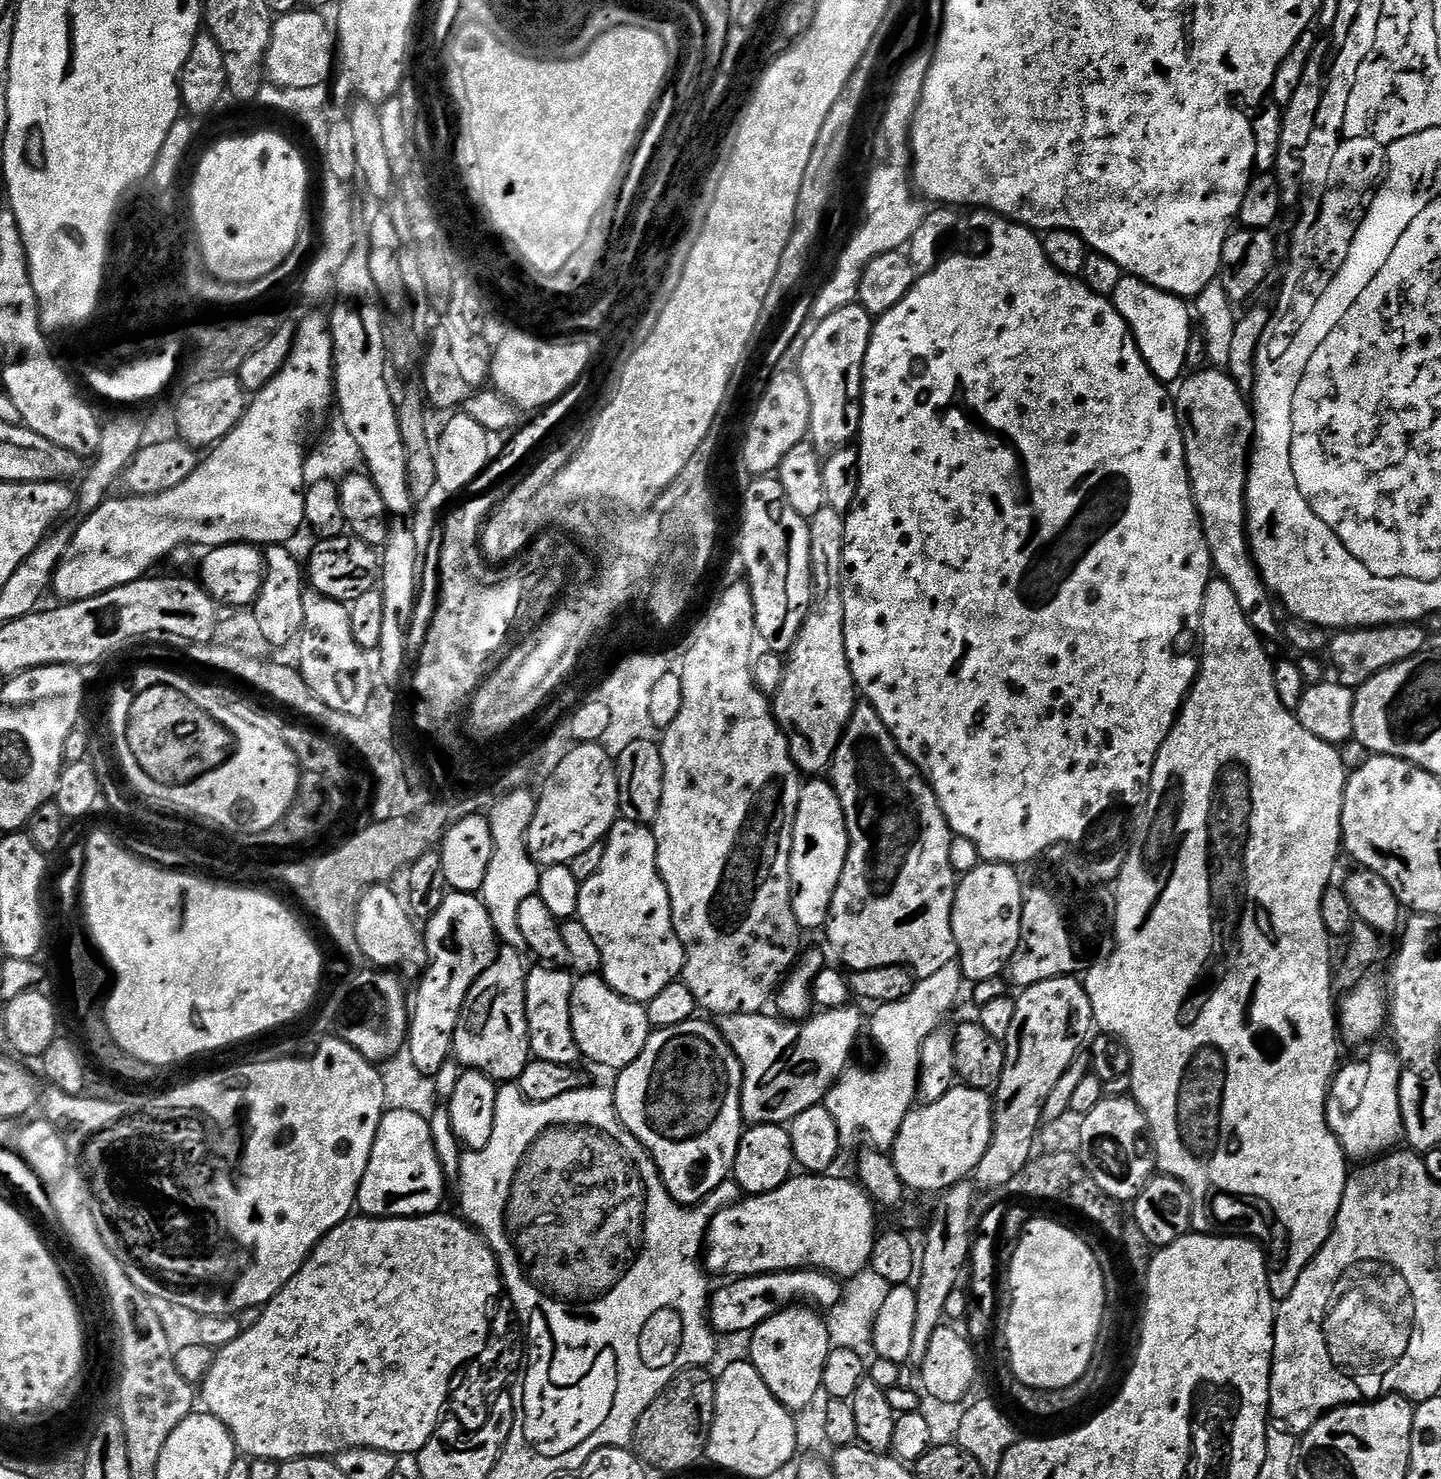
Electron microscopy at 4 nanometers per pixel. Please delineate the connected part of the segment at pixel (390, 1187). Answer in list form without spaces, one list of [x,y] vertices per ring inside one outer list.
[[[394,1109],[385,1111],[378,1126],[378,1134],[374,1138],[374,1150],[370,1150],[370,1162],[366,1166],[366,1174],[362,1174],[362,1182],[358,1186],[356,1208],[365,1216],[430,1216],[441,1211],[440,1203],[444,1200],[444,1184],[446,1177],[438,1162],[438,1154],[434,1150],[434,1138],[428,1125],[429,1118],[420,1117],[410,1110]]]

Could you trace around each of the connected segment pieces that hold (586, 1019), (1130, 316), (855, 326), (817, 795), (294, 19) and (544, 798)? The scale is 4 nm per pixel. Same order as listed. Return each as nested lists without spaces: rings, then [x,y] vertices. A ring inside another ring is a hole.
[[[584,974],[576,980],[570,1014],[574,1040],[578,1042],[581,1057],[585,1061],[593,1060],[594,1063],[613,1070],[630,1066],[630,1062],[634,1062],[634,1058],[642,1054],[654,1031],[648,1020],[647,1007],[636,1000],[619,996],[600,974]]]
[[[1127,274],[1122,282],[1118,282],[1118,290],[1112,292],[1110,299],[1132,331],[1148,369],[1166,386],[1175,385],[1188,368],[1186,354],[1190,350],[1190,338],[1194,335],[1194,316],[1189,305],[1187,308],[1181,297]]]
[[[854,303],[834,310],[818,331],[806,342],[798,371],[810,394],[810,439],[817,448],[831,450],[845,447],[857,439],[860,430],[860,409],[864,391],[864,363],[870,346],[874,317]]]
[[[812,778],[803,785],[794,818],[794,834],[790,850],[790,906],[801,929],[823,929],[828,922],[828,911],[842,878],[848,853],[848,827],[842,802],[831,783],[824,778]]]
[[[299,8],[281,13],[273,21],[270,46],[264,59],[265,73],[273,85],[312,88],[329,81],[334,70],[334,34],[323,16],[317,9]]]
[[[600,742],[591,744],[577,743],[572,746],[562,762],[558,763],[553,772],[547,773],[548,781],[544,789],[538,792],[536,801],[536,813],[530,822],[528,831],[528,853],[537,865],[549,868],[555,864],[571,865],[572,860],[584,856],[592,847],[599,845],[607,837],[620,816],[620,791],[618,790],[618,778],[616,777],[616,761],[613,753],[604,749]]]

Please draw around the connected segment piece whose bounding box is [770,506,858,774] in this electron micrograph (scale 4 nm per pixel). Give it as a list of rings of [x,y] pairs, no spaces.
[[[824,507],[818,510],[818,514],[814,514],[808,520],[808,529],[810,530],[810,558],[812,559],[812,579],[817,585],[824,584],[824,589],[819,589],[818,595],[813,599],[812,607],[808,609],[808,616],[804,620],[804,625],[800,628],[800,632],[796,635],[796,641],[793,642],[792,647],[786,653],[784,660],[784,673],[782,674],[782,682],[776,687],[774,695],[771,697],[770,703],[772,706],[772,714],[776,718],[776,723],[780,725],[784,735],[788,738],[788,745],[790,746],[790,754],[792,761],[796,763],[796,767],[804,774],[820,774],[820,772],[829,767],[832,762],[832,755],[840,737],[844,735],[844,727],[850,718],[850,714],[855,710],[858,703],[858,689],[852,671],[850,670],[850,662],[846,658],[846,634],[844,633],[844,593],[842,591],[842,565],[844,562],[844,518],[845,513],[834,510],[833,508]]]

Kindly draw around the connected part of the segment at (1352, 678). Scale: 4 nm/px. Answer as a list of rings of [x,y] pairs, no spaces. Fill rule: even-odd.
[[[1416,622],[1382,624],[1379,628],[1340,630],[1327,641],[1326,655],[1336,667],[1339,683],[1353,690],[1364,684],[1374,673],[1389,668],[1418,652],[1425,651],[1424,632]]]

